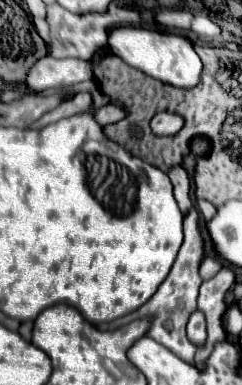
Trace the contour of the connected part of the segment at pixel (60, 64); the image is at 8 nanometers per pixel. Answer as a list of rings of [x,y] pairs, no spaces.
[[[46,55],[38,61],[26,77],[31,90],[44,91],[49,88],[65,87],[94,79],[92,63],[82,59],[54,59]]]

